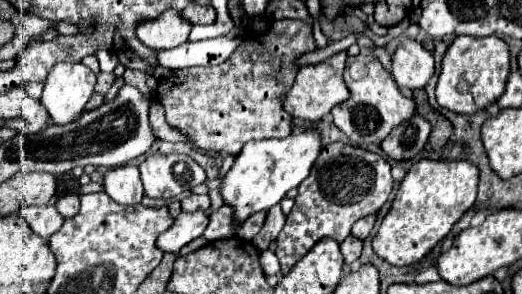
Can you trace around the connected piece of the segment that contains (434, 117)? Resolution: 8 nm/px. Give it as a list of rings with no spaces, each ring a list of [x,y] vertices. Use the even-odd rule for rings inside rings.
[[[415,90],[415,92],[413,92],[413,98],[415,98],[415,102],[417,102],[417,112],[431,124],[431,136],[429,136],[431,148],[433,148],[433,150],[441,150],[441,146],[443,146],[443,144],[447,142],[447,138],[451,136],[451,122],[429,106],[425,90]]]

